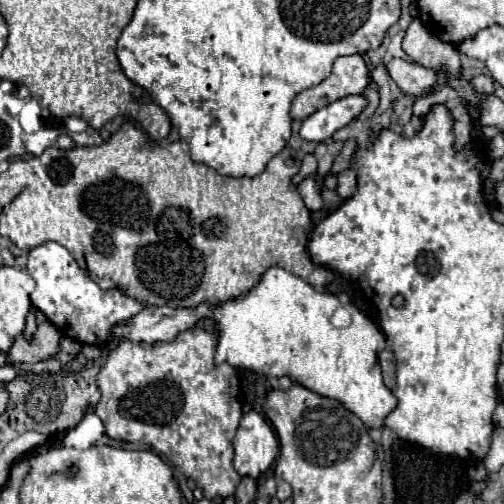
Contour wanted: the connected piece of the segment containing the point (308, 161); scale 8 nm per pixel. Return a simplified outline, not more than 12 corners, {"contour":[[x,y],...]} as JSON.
{"contour":[[306,154],[300,172],[292,178],[294,184],[314,176],[318,162],[314,154]]}

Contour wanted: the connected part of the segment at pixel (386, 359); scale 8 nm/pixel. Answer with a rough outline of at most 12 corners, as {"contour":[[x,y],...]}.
{"contour":[[390,350],[378,354],[384,384],[394,388],[396,384],[396,360]]}

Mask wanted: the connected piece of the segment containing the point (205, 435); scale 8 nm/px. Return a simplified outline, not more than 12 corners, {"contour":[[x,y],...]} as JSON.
{"contour":[[216,334],[122,340],[102,364],[106,434],[164,454],[204,498],[242,476],[242,404]]}

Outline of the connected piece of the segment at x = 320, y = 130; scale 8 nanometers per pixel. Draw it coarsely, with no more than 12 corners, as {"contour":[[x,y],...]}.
{"contour":[[362,96],[340,98],[302,120],[304,140],[324,142],[366,108]]}

